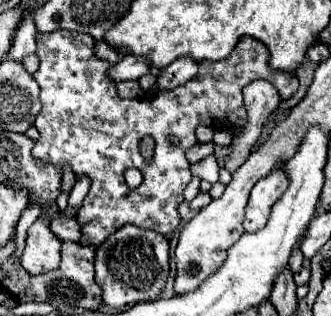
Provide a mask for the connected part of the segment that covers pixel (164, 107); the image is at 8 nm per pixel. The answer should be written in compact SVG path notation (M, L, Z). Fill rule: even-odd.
M56 30L46 36L36 38L36 56L40 58L40 68L34 72L34 80L40 84L40 98L42 98L42 110L36 116L36 130L40 132L38 142L32 148L32 156L36 160L54 164L56 168L64 170L66 166L72 168L76 176L88 176L90 178L90 192L84 198L84 206L78 210L78 224L82 230L82 238L78 240L80 246L100 246L108 234L116 232L124 224L136 224L144 230L154 230L164 236L172 234L180 226L178 216L178 204L184 200L184 188L192 178L190 162L186 160L184 152L196 144L196 128L200 124L212 126L214 130L230 130L234 126L246 124L246 108L242 102L242 88L254 80L268 80L272 82L282 100L288 100L298 90L298 78L294 74L284 74L280 70L272 70L269 66L270 54L267 47L259 40L251 36L243 36L231 54L218 60L202 60L198 76L188 80L186 84L180 84L174 90L160 90L154 98L144 100L124 100L118 96L116 82L108 78L108 68L112 66L108 60L102 60L94 54L96 40L84 32L68 32L68 30ZM144 136L152 136L156 140L156 152L154 160L146 162L140 154L140 140ZM168 136L178 136L180 144L168 144ZM126 168L138 168L144 176L144 182L138 188L128 188L124 180Z

